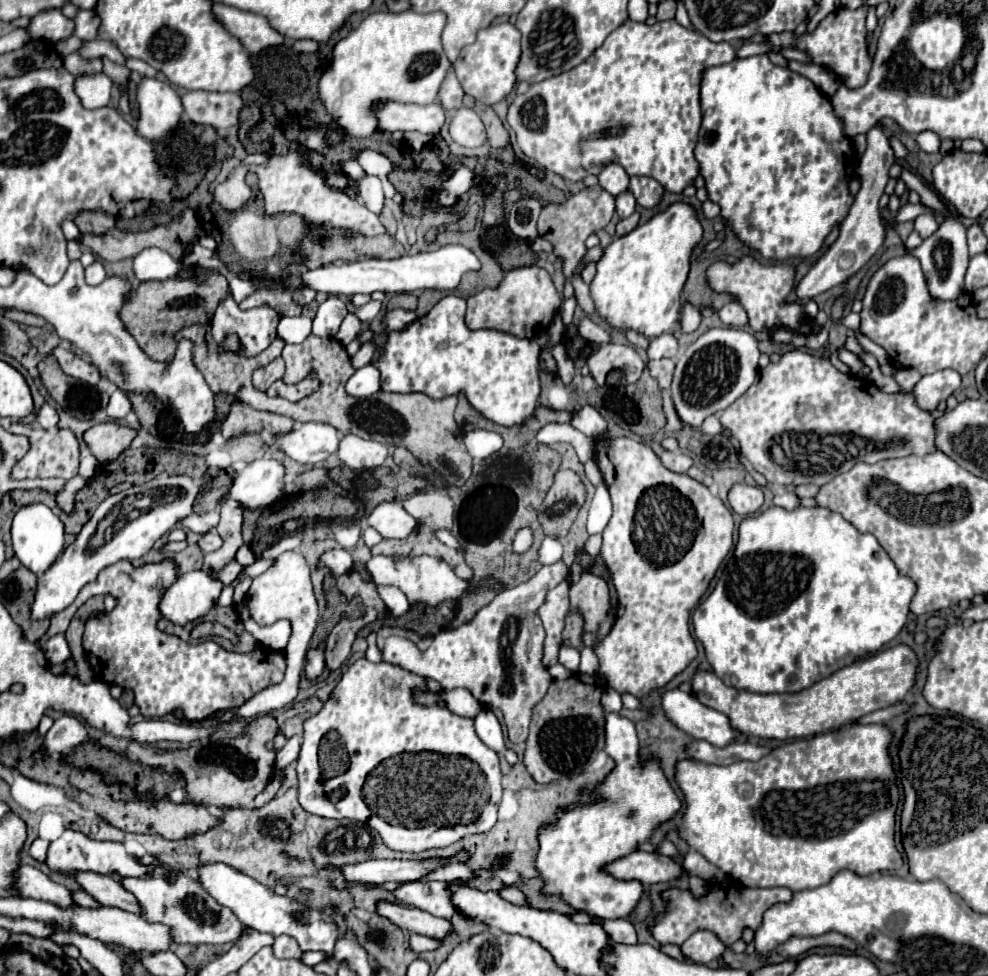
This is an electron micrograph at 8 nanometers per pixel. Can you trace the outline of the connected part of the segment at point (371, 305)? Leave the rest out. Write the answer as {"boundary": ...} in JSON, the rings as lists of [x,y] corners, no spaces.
{"boundary":[[[370,300],[368,304],[360,306],[360,310],[358,310],[358,308],[350,308],[350,312],[358,314],[358,316],[360,316],[360,320],[362,320],[364,324],[368,324],[368,322],[372,322],[372,320],[378,316],[380,308],[382,308],[382,304],[380,304],[380,302],[374,302],[374,300]]]}

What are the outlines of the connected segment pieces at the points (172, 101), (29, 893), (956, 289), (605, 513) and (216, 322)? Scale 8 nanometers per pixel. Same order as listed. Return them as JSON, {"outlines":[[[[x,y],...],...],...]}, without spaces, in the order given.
{"outlines":[[[[142,78],[136,98],[140,106],[136,132],[146,140],[164,140],[164,136],[180,124],[184,108],[180,104],[180,96],[170,84],[156,78]]],[[[32,866],[18,868],[18,888],[24,898],[48,900],[50,904],[60,904],[60,908],[78,906],[72,898],[72,892],[66,886],[52,882],[46,874],[42,874],[38,868]]],[[[954,216],[944,218],[944,222],[938,226],[938,230],[928,236],[912,254],[920,260],[928,290],[932,298],[940,300],[956,300],[964,292],[964,274],[968,268],[968,246],[966,246],[966,226],[958,222]]],[[[602,484],[596,488],[596,494],[592,498],[588,516],[588,534],[602,534],[610,522],[610,516],[612,516],[612,500],[606,484]]],[[[226,298],[224,302],[220,302],[214,318],[212,318],[212,336],[218,344],[220,354],[226,352],[224,342],[230,334],[236,334],[240,340],[240,348],[236,350],[236,354],[240,356],[258,356],[260,352],[264,352],[270,342],[276,338],[276,324],[278,324],[280,316],[270,308],[270,306],[260,306],[260,308],[252,308],[252,310],[240,310],[238,304],[232,298]]]]}

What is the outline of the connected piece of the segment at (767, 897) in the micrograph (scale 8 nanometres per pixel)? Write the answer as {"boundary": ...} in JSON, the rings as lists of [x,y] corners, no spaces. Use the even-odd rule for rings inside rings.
{"boundary":[[[726,878],[720,884],[710,884],[708,894],[700,900],[694,898],[692,892],[684,892],[676,888],[664,892],[664,898],[668,900],[670,910],[664,916],[658,916],[650,928],[652,936],[660,944],[682,946],[692,932],[706,928],[706,930],[712,930],[726,946],[732,946],[742,936],[744,926],[752,930],[760,926],[764,912],[772,908],[772,904],[788,904],[788,900],[792,900],[792,890],[788,888],[738,888],[736,880]]]}

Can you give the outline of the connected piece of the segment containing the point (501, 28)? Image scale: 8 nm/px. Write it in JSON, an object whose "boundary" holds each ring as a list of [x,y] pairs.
{"boundary":[[[510,22],[496,24],[480,30],[476,42],[462,48],[454,64],[454,72],[468,96],[472,96],[480,104],[492,106],[512,92],[516,84],[514,68],[518,64],[518,58],[520,58],[520,32]]]}

